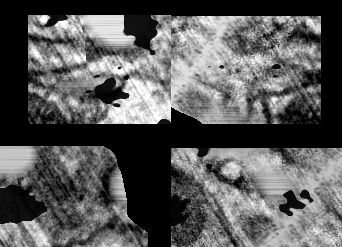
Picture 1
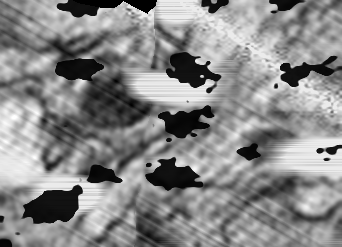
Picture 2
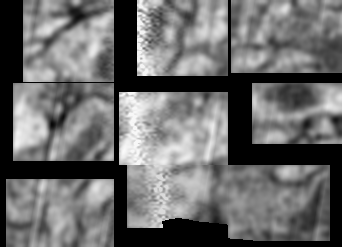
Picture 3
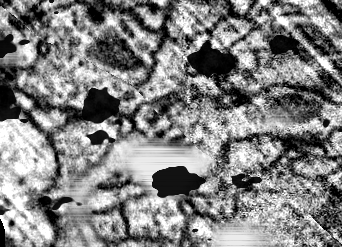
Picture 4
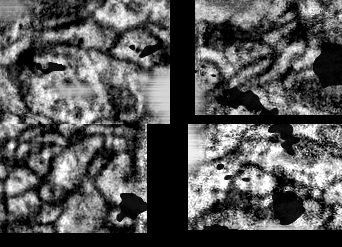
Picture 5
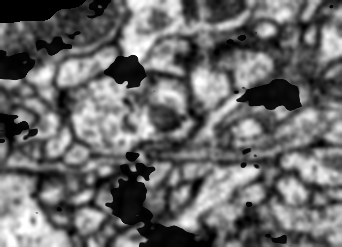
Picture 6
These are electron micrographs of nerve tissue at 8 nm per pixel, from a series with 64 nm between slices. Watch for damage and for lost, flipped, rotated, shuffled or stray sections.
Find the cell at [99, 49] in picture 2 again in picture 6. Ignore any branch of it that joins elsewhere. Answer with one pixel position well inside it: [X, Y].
[114, 115]

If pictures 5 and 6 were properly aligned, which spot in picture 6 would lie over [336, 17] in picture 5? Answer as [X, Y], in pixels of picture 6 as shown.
[337, 14]

